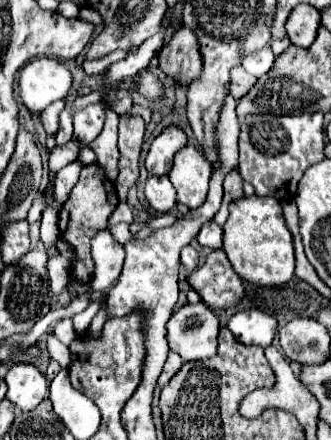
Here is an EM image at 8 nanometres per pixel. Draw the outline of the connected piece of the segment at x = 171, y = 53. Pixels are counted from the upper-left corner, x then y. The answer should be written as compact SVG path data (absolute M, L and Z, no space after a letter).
M181 26L181 30L171 36L163 52L159 52L159 66L169 78L183 86L189 86L191 80L203 72L203 56L199 56L199 42L191 28Z

